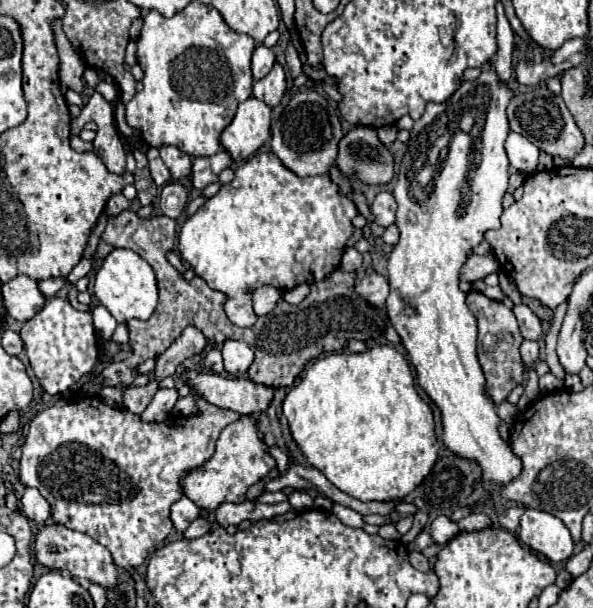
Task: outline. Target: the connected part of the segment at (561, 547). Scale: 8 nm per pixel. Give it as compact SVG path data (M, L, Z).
M527 509L519 521L519 541L545 555L553 565L565 563L573 555L573 539L561 519L547 511Z

